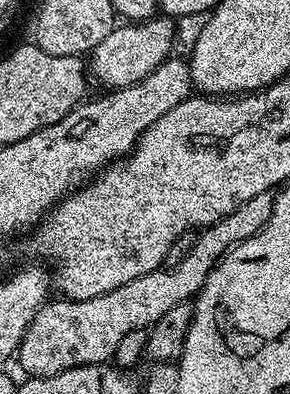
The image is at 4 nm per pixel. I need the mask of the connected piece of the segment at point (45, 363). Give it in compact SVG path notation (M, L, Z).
M272 193L254 195L254 199L246 199L246 203L230 211L230 215L212 225L205 225L196 234L195 247L177 266L161 267L146 275L138 275L138 279L130 279L130 283L114 287L114 291L106 291L106 295L98 295L94 299L45 301L30 323L18 350L18 362L25 369L25 374L49 377L58 375L58 371L70 371L70 367L111 362L118 351L118 343L122 343L128 332L148 329L162 319L166 311L178 307L178 303L192 301L217 263L234 246L265 229L272 214L273 200Z

